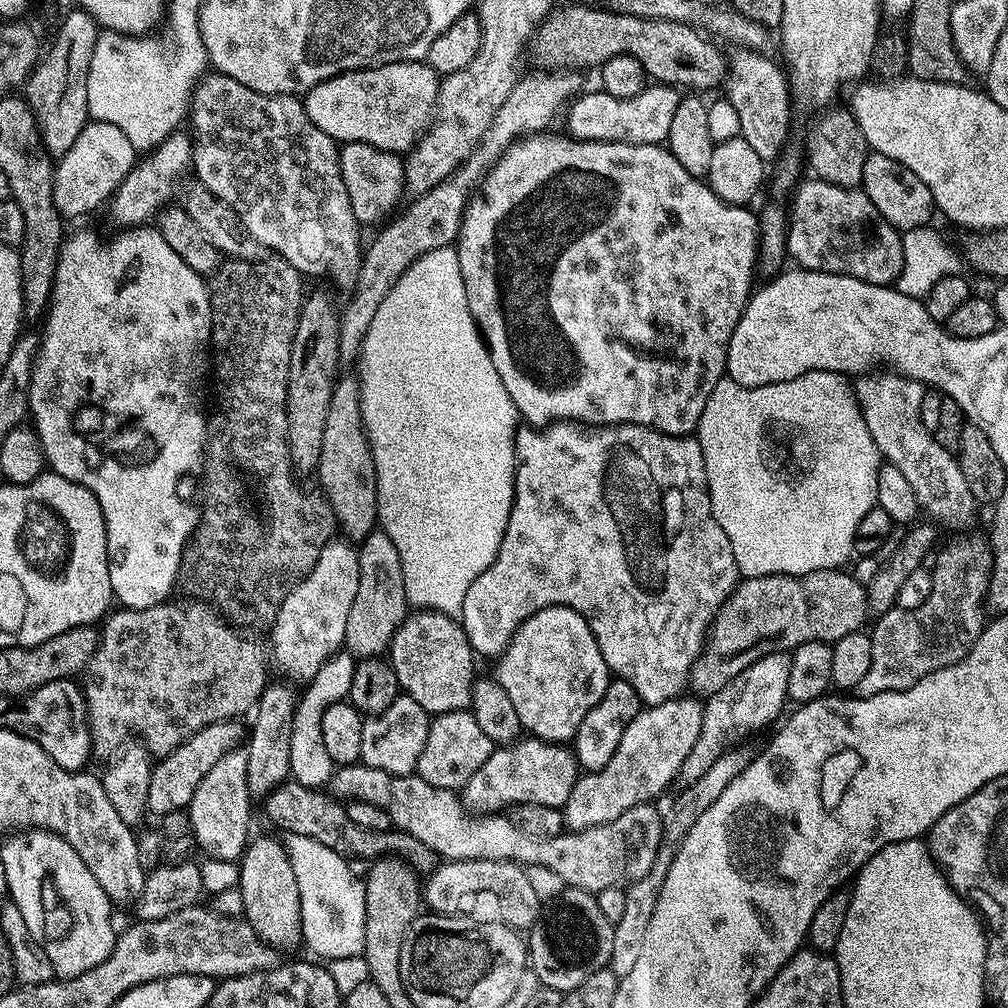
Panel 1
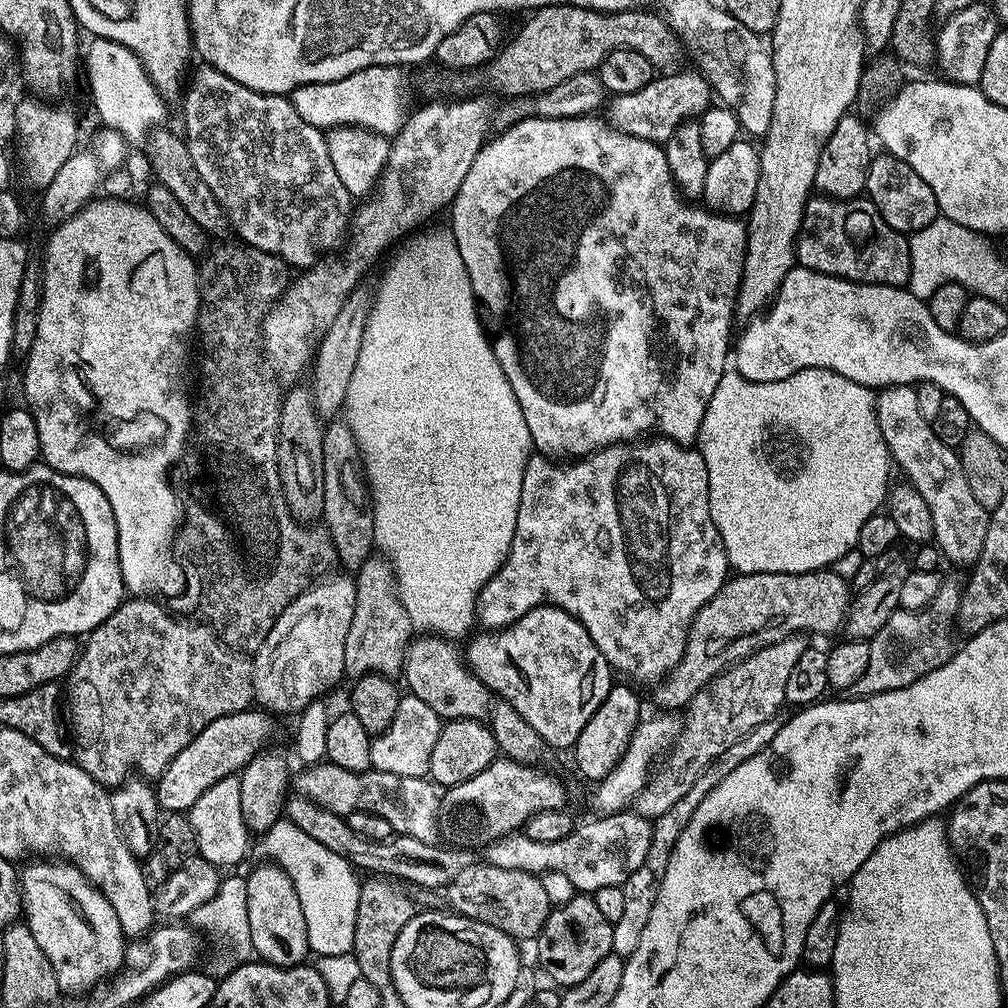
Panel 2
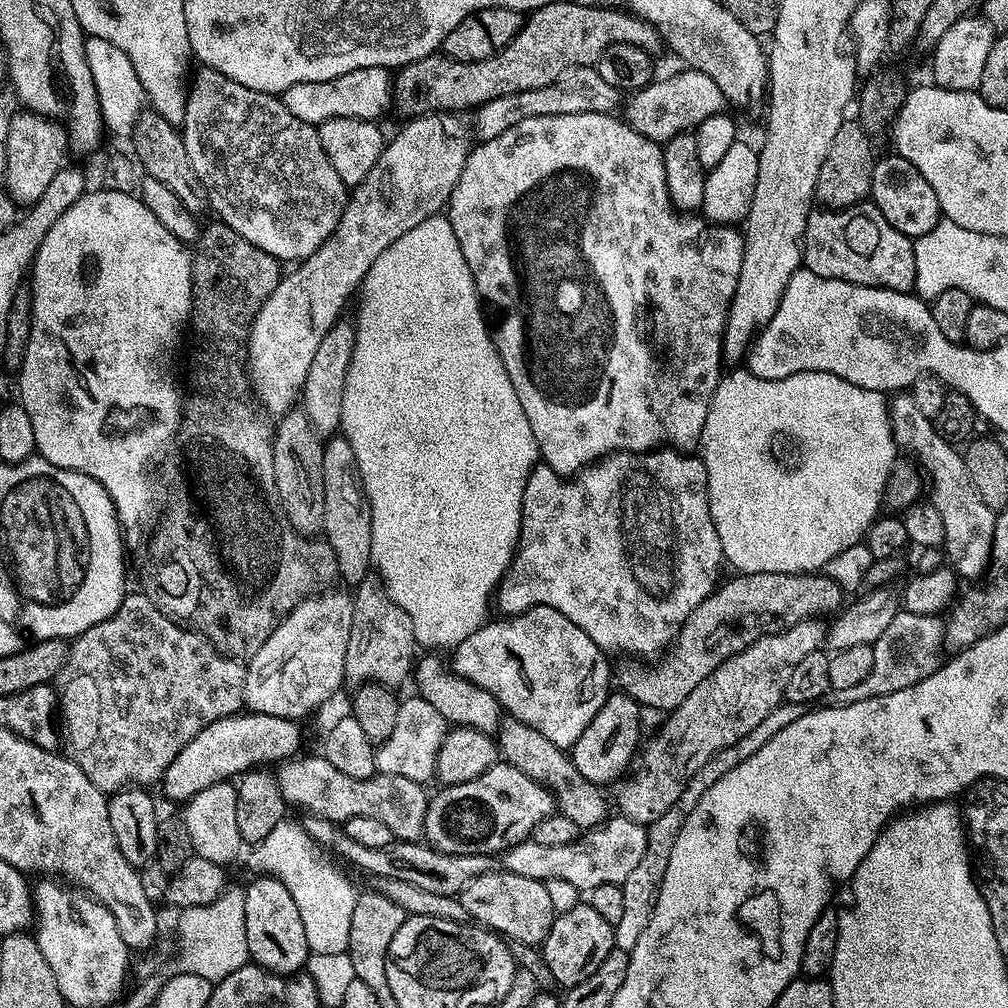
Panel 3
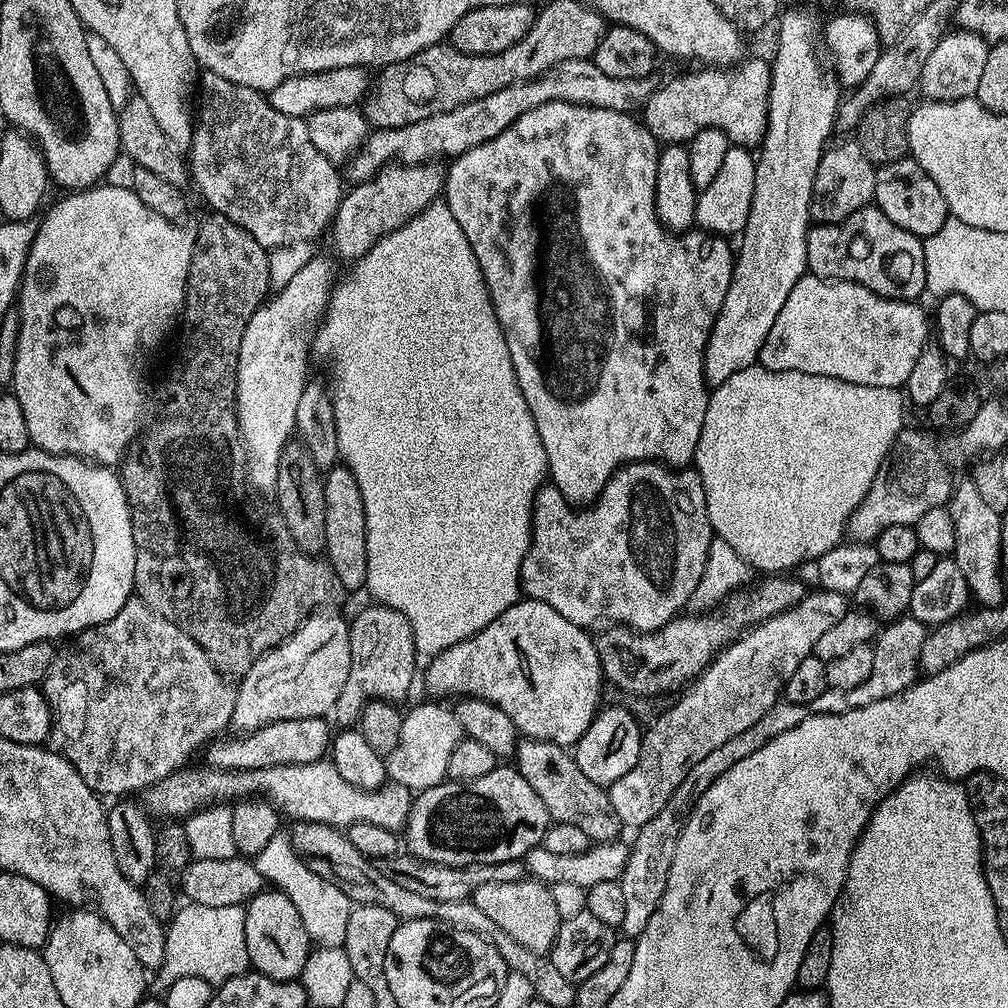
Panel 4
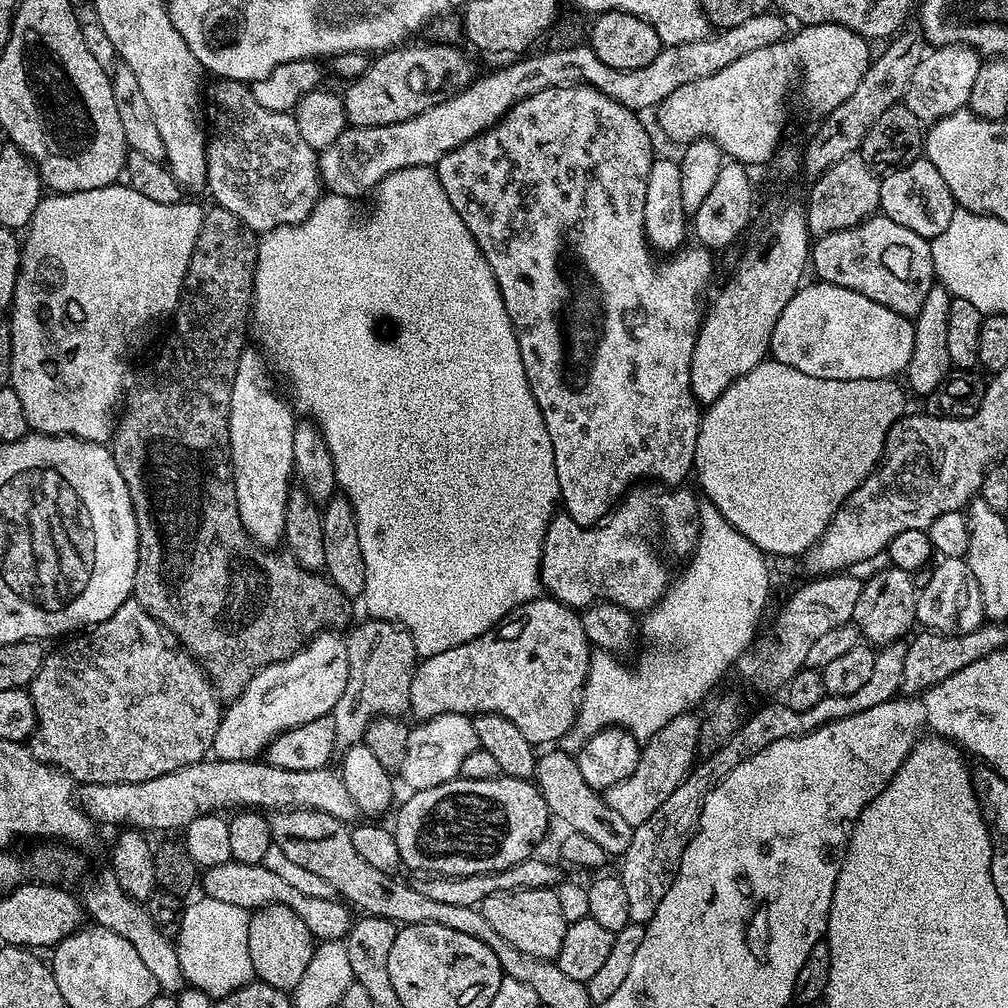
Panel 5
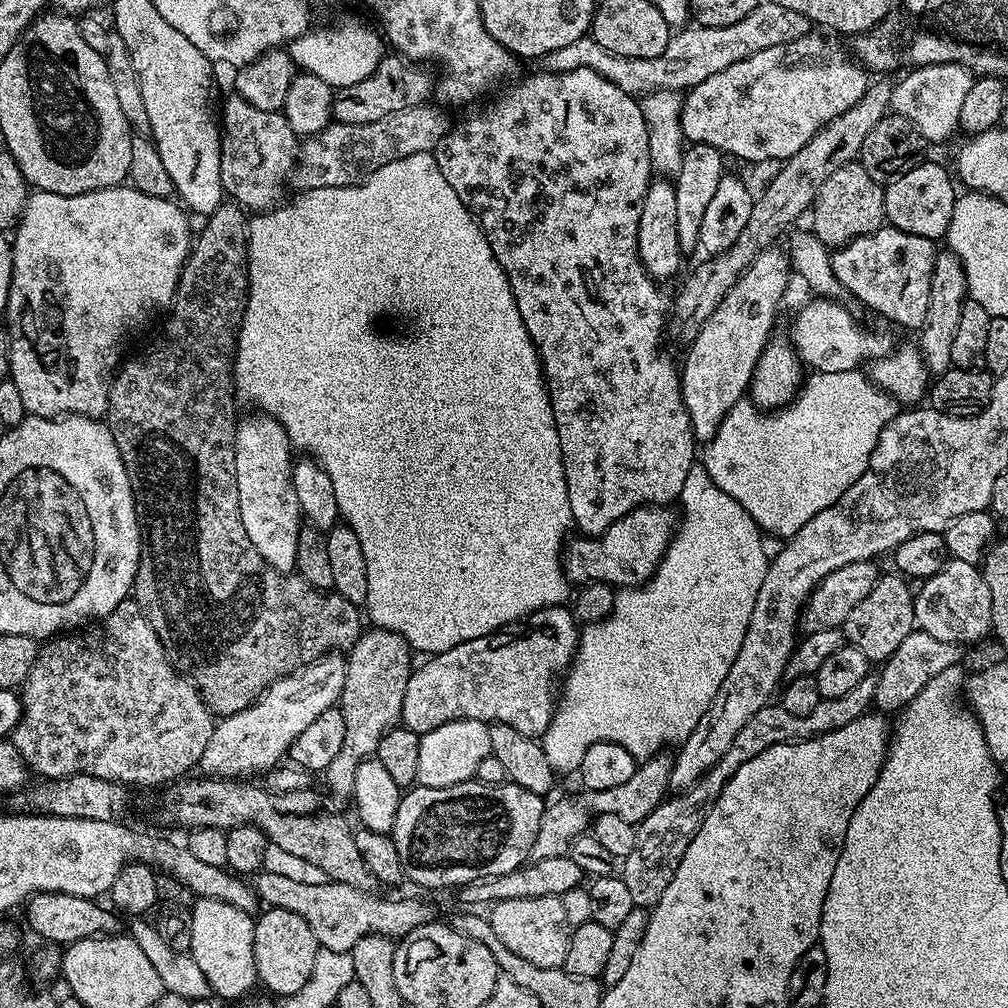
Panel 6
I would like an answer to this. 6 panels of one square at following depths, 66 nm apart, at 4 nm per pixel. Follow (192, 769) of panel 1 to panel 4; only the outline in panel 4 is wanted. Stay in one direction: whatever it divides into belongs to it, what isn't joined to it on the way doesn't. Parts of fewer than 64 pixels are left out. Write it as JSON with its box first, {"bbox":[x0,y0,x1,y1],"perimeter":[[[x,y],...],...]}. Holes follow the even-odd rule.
{"bbox":[207,716,330,770],"perimeter":[[[323,716],[314,718],[290,718],[282,722],[270,722],[258,730],[233,735],[233,740],[217,738],[207,745],[207,763],[226,770],[269,768],[270,766],[298,766],[325,759],[330,748],[329,721]]]}

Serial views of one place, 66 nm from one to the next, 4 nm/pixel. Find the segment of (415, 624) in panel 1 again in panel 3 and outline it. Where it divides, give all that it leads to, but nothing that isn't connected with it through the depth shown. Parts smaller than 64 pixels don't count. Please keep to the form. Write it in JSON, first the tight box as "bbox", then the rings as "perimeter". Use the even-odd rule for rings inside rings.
{"bbox":[414,654,506,734],"perimeter":[[[424,654],[424,657],[422,656],[414,664],[415,691],[421,698],[430,702],[430,706],[434,706],[434,710],[438,710],[438,714],[442,714],[442,718],[447,720],[449,725],[495,734],[500,729],[500,721],[506,715],[504,709],[500,707],[498,698],[494,698],[490,690],[482,690],[482,686],[474,686],[474,682],[455,675],[445,661],[443,664],[436,657],[439,655]]]}

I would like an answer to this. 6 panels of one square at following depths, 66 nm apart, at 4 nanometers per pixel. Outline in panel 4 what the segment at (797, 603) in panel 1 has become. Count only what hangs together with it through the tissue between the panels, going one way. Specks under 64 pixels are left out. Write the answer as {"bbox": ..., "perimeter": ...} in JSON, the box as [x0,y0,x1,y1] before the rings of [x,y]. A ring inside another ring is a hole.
{"bbox":[594,574,806,696],"perimeter":[[[784,574],[765,575],[760,578],[764,580],[757,579],[751,586],[732,593],[711,614],[680,614],[665,628],[655,632],[637,632],[623,624],[601,627],[597,631],[601,632],[595,633],[594,639],[605,681],[609,685],[617,684],[634,696],[656,696],[659,692],[679,693],[685,686],[691,685],[714,657],[741,633],[771,616],[782,614],[805,596],[806,587],[790,577]]]}

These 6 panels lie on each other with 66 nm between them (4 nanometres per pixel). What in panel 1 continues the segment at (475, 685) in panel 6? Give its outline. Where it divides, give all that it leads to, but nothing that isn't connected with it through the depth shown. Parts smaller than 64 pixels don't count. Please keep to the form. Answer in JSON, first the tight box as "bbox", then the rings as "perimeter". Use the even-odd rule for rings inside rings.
{"bbox":[494,606,610,742],"perimeter":[[[559,606],[539,608],[530,618],[522,621],[508,648],[495,664],[494,679],[500,683],[502,690],[510,694],[510,702],[514,702],[514,710],[518,710],[521,725],[527,731],[529,728],[532,731],[529,733],[535,739],[549,742],[571,741],[578,726],[582,726],[582,718],[594,710],[610,683],[608,667],[602,658],[602,650],[598,650],[598,642],[590,626],[580,612]]]}

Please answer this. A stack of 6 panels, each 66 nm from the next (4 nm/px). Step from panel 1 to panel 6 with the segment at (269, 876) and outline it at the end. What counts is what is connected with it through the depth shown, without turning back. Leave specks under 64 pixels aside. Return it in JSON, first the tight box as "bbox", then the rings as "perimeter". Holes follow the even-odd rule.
{"bbox":[254,907,318,998],"perimeter":[[[269,907],[264,911],[268,912],[255,921],[254,962],[259,983],[264,983],[270,991],[277,992],[277,997],[283,998],[306,986],[306,980],[314,970],[318,945],[310,926],[298,914],[285,908]]]}

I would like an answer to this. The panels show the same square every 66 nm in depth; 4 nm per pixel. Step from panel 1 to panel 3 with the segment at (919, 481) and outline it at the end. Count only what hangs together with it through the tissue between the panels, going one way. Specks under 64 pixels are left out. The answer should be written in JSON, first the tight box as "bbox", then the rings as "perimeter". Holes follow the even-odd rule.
{"bbox":[888,394,997,582],"perimeter":[[[896,394],[888,405],[888,421],[892,423],[892,437],[901,449],[912,452],[921,469],[929,472],[926,484],[932,487],[930,502],[942,518],[944,543],[942,552],[948,555],[947,563],[957,577],[964,576],[968,582],[976,582],[988,571],[988,560],[992,557],[992,542],[997,513],[983,504],[964,468],[964,457],[953,445],[936,433],[935,423],[920,414],[914,406],[911,394]]]}

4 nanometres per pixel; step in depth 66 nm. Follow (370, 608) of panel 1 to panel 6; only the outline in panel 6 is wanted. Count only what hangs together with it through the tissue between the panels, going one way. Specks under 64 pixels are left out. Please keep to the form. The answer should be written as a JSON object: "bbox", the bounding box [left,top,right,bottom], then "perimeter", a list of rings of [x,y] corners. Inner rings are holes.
{"bbox":[322,626,414,798],"perimeter":[[[372,626],[369,629],[369,632],[368,629],[361,631],[346,656],[348,673],[338,701],[340,713],[346,722],[346,738],[342,738],[342,750],[334,754],[330,766],[326,766],[322,773],[329,790],[345,798],[351,797],[361,762],[375,757],[381,738],[401,723],[406,682],[414,671],[413,653],[404,637],[385,628]]]}

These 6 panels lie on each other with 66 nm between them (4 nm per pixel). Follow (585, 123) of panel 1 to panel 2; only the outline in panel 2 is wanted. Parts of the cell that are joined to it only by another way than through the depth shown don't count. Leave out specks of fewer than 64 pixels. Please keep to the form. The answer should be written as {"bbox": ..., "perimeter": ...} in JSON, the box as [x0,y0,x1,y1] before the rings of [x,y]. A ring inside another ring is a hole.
{"bbox":[607,70,710,142],"perimeter":[[[676,70],[671,74],[657,75],[642,90],[613,95],[607,101],[607,123],[624,132],[627,136],[663,142],[670,138],[670,134],[684,120],[699,117],[710,107],[710,85],[703,75],[694,72]],[[612,100],[612,101],[611,101]]]}

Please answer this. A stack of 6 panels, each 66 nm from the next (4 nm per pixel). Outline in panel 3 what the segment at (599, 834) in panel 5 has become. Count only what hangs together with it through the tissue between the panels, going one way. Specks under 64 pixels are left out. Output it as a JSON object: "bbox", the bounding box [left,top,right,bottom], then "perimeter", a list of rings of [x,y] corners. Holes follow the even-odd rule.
{"bbox":[494,715,609,830],"perimeter":[[[505,715],[500,721],[500,729],[494,734],[494,739],[503,763],[522,770],[522,774],[534,778],[534,782],[544,785],[551,792],[559,815],[570,818],[570,822],[574,822],[582,830],[596,828],[609,819],[608,804],[600,793],[603,791],[586,778],[582,778],[582,774],[578,774],[574,766],[571,755],[565,749],[554,746],[550,738],[538,734],[534,726],[526,726],[526,722]]]}

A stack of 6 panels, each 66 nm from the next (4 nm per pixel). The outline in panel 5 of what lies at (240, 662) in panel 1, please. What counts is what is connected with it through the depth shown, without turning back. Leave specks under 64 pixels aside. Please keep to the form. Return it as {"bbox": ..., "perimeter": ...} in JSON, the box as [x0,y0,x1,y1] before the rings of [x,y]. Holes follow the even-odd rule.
{"bbox":[30,598,222,785],"perimeter":[[[129,598],[110,614],[101,624],[91,625],[87,630],[65,639],[61,648],[56,648],[47,653],[38,670],[38,674],[32,679],[30,691],[34,710],[36,711],[36,728],[30,737],[30,747],[34,758],[38,758],[44,764],[50,764],[54,768],[67,772],[73,781],[81,785],[86,784],[129,784],[130,782],[146,782],[150,778],[158,778],[162,774],[170,774],[182,766],[190,766],[194,762],[205,759],[212,751],[214,734],[218,734],[220,717],[222,715],[222,701],[216,694],[200,663],[185,652],[171,632],[166,632],[162,625],[140,605],[135,598]]]}

